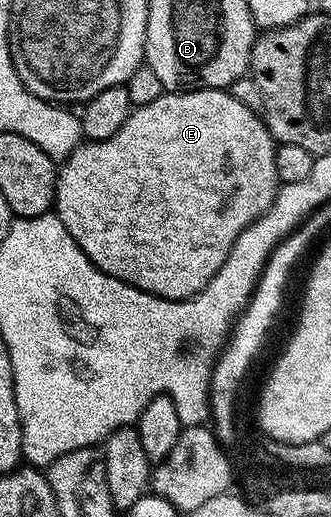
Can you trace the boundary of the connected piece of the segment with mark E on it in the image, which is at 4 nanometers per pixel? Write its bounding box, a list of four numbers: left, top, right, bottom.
[54,88,278,300]

